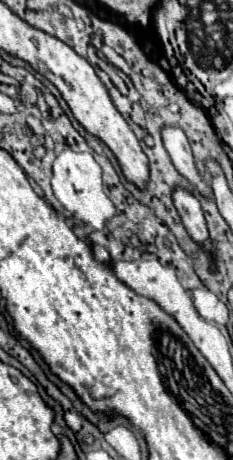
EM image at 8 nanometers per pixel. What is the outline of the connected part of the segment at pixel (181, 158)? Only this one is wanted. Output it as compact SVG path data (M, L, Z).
M164 128L162 130L162 138L164 138L164 146L176 166L176 170L206 198L212 198L212 188L202 180L200 172L194 166L194 156L192 156L192 148L188 144L186 134L180 128Z

